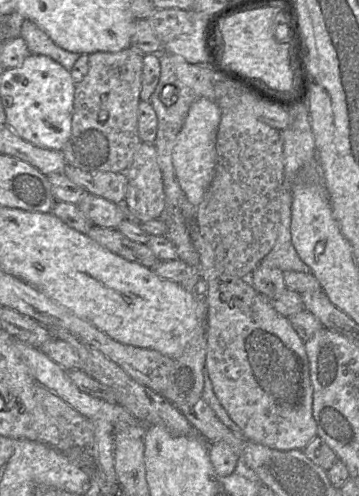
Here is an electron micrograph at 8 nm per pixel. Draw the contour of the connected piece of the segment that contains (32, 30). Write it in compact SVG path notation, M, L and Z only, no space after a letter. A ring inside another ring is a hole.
M24 20L21 35L28 47L30 54L46 55L71 71L81 54L69 52L58 45L34 22Z

